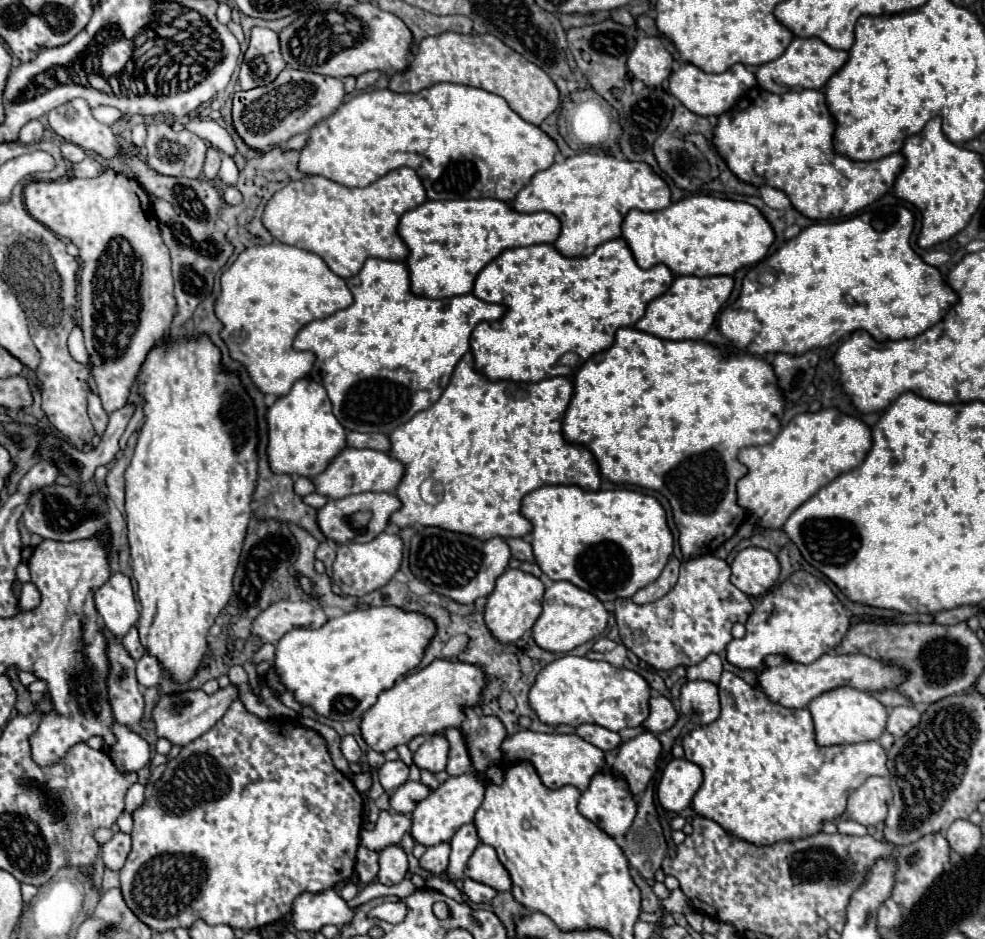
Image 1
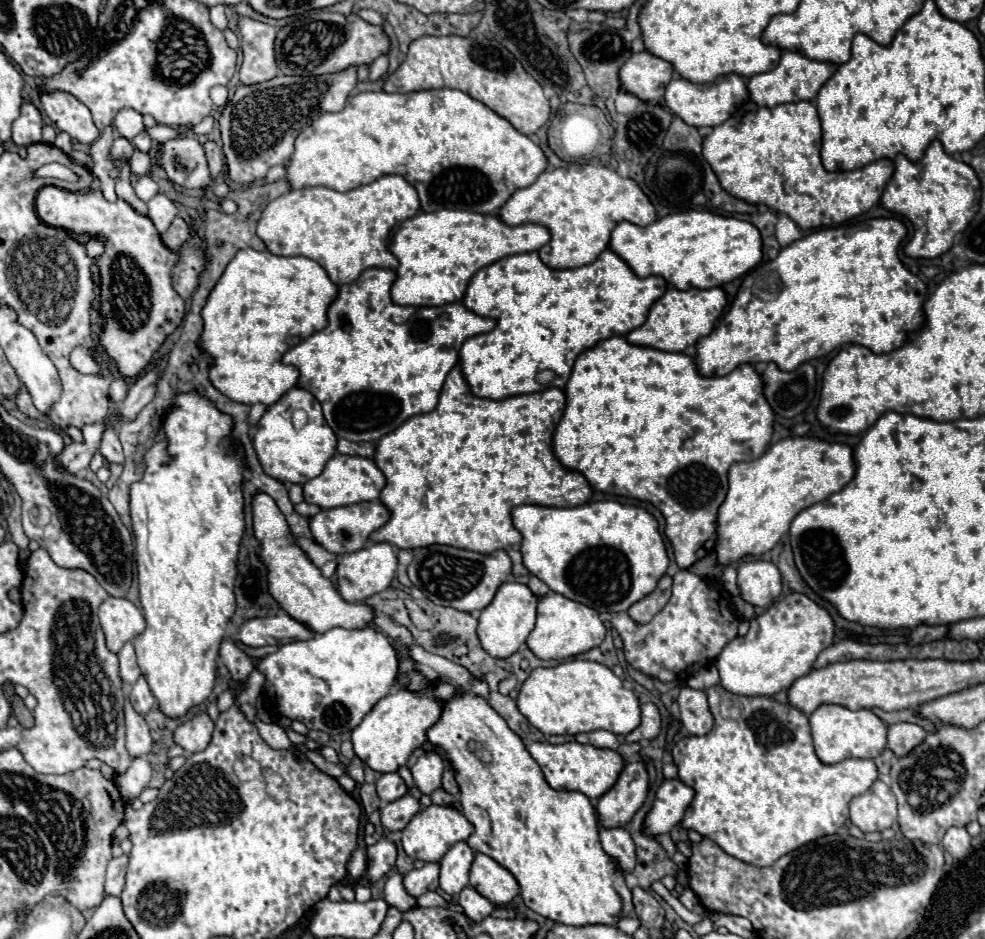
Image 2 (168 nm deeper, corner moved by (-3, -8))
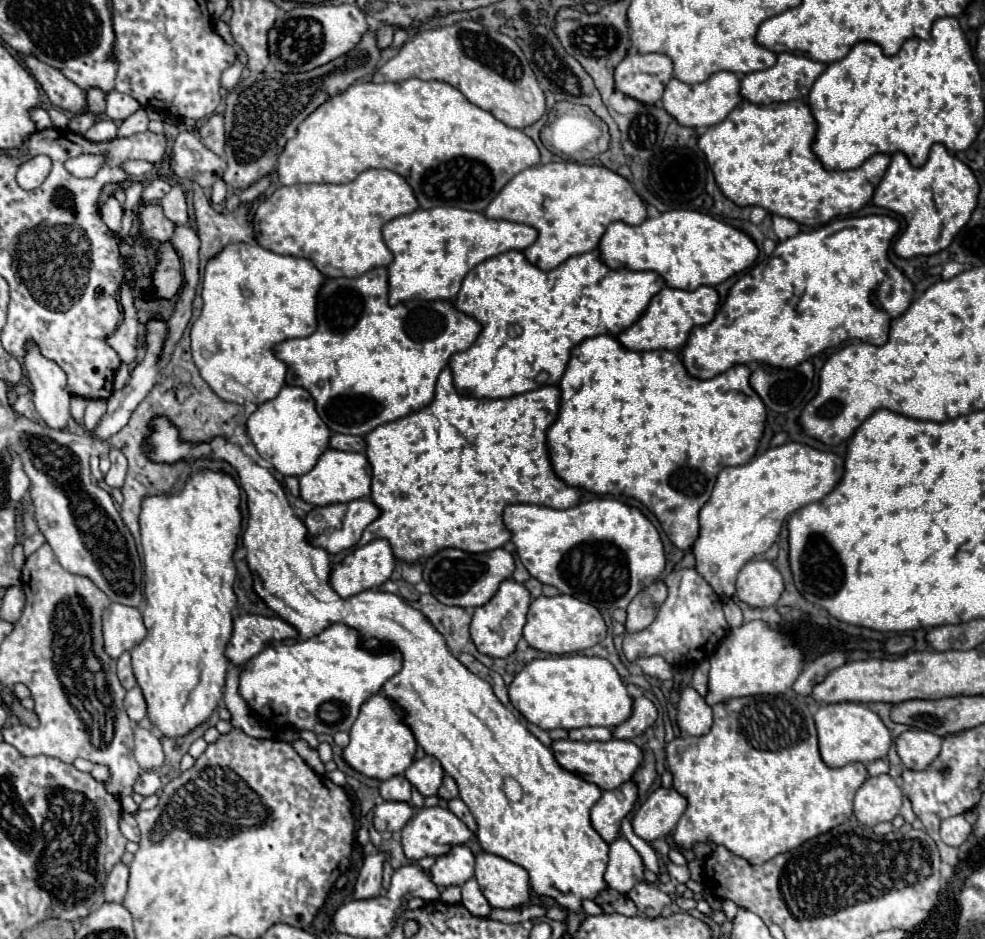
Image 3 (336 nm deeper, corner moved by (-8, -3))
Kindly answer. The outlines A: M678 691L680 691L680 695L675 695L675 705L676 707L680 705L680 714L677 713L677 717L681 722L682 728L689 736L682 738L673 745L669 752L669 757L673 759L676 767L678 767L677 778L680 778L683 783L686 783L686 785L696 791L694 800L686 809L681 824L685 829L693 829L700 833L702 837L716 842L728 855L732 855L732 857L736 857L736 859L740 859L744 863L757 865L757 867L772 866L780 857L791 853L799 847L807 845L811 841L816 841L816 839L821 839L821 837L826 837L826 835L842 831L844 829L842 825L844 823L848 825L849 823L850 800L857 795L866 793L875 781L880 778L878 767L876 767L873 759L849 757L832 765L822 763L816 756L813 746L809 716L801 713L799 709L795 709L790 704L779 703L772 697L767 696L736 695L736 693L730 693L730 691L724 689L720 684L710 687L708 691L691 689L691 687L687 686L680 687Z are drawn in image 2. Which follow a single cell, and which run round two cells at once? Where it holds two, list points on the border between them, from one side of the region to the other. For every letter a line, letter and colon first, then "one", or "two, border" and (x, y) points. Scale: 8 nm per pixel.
A: two, border (705, 691), (708, 707), (714, 720), (713, 725), (709, 731), (702, 735), (689, 736)

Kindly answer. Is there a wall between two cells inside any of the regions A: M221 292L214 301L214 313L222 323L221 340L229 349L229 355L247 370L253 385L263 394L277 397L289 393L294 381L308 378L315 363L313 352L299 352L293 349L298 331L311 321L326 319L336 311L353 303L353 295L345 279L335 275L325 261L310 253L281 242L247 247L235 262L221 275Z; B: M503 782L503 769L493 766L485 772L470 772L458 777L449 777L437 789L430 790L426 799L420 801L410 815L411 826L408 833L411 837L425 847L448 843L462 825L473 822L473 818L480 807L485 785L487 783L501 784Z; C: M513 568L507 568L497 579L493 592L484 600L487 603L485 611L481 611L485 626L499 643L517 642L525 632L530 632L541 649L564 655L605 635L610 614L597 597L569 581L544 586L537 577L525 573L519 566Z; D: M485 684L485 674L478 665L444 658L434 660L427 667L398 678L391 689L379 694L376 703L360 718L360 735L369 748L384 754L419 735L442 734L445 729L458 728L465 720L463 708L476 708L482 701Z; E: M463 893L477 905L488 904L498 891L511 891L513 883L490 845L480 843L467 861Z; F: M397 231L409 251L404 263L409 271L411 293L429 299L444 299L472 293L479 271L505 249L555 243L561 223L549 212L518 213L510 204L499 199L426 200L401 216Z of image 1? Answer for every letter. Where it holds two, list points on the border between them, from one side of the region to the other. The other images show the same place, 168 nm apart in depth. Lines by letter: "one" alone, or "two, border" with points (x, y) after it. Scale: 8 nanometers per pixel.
A: one
B: one
C: two, border (546, 586), (542, 595), (540, 613), (529, 629), (530, 631)
D: one
E: two, border (466, 877), (469, 876), (478, 882), (488, 884), (497, 892)
F: one

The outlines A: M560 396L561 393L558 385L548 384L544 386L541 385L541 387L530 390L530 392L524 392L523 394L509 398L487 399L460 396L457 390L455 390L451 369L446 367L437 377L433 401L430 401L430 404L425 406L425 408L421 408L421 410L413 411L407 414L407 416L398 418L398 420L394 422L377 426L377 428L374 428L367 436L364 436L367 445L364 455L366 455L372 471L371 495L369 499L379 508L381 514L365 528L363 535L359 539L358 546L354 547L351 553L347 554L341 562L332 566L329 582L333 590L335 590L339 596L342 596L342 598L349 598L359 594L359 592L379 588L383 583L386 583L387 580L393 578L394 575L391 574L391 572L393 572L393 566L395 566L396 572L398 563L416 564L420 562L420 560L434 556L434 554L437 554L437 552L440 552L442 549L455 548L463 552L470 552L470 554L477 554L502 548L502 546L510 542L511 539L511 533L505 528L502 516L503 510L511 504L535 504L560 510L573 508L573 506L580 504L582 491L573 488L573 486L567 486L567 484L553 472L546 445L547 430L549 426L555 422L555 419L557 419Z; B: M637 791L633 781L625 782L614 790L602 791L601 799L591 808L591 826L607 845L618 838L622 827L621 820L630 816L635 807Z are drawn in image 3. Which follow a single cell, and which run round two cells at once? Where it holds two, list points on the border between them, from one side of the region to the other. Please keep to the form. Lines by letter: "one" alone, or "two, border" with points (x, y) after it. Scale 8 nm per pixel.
A: two, border (358, 545), (366, 543), (371, 539), (384, 538), (389, 544), (397, 563)
B: one

